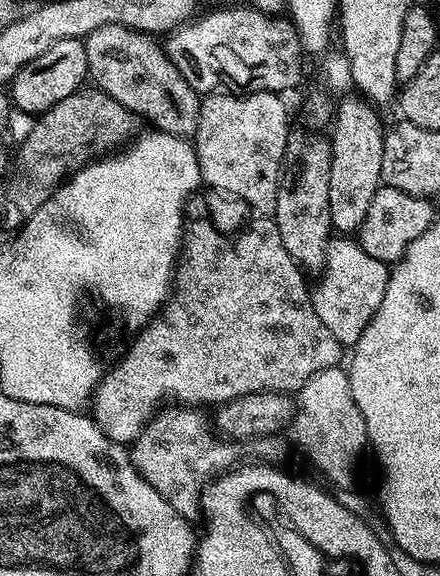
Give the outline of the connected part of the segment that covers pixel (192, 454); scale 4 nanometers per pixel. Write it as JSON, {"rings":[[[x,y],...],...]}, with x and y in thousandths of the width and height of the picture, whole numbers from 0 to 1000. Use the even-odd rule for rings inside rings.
{"rings":[[[382,705],[357,714],[318,745],[316,760],[295,778],[300,806],[314,823],[323,823],[323,830],[341,837],[341,844],[350,844],[350,851],[359,851],[359,858],[368,858],[368,865],[377,865],[409,896],[430,899],[457,894],[480,826],[489,819],[507,821],[527,792],[525,774],[507,771],[482,752],[470,726],[455,715],[461,714],[436,705]]]}

